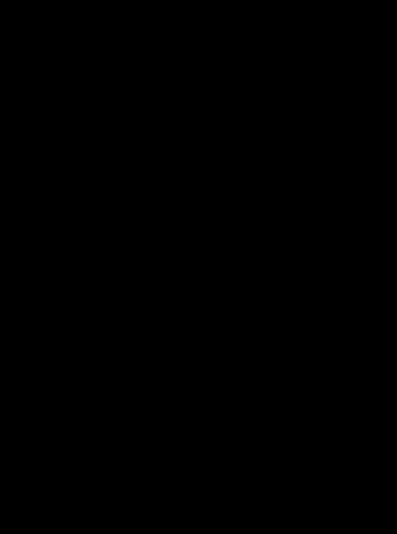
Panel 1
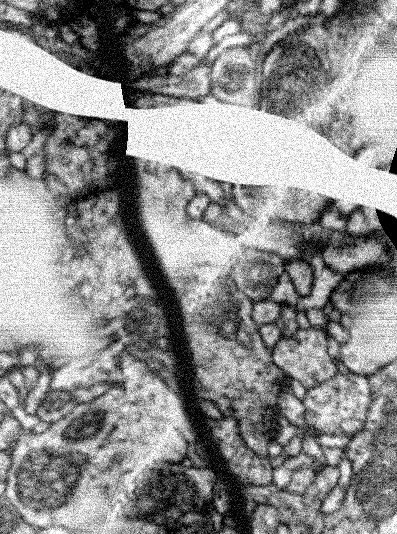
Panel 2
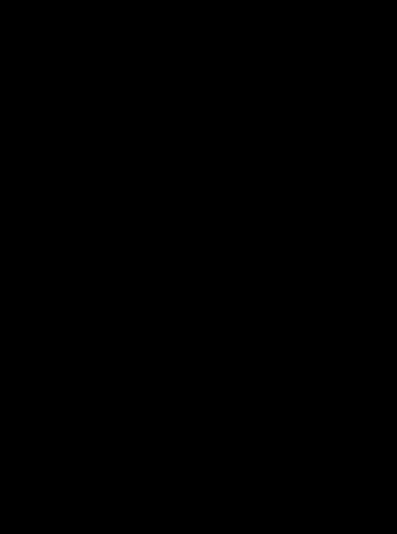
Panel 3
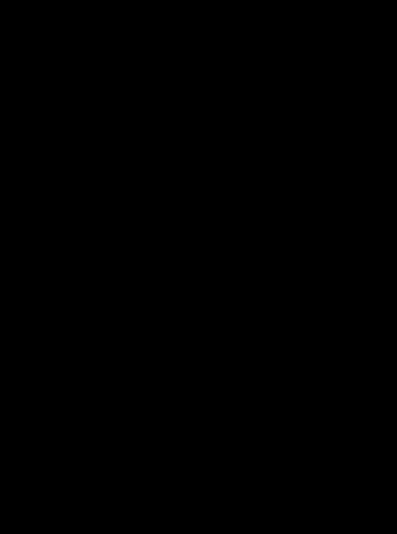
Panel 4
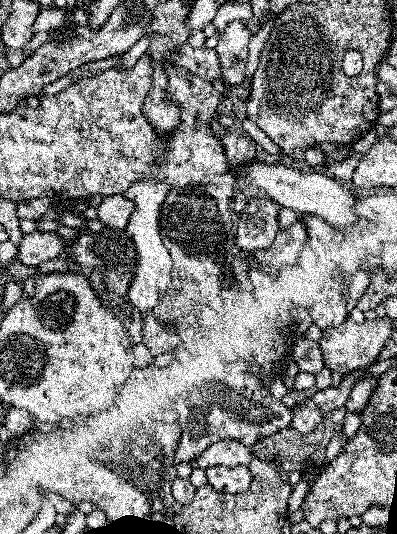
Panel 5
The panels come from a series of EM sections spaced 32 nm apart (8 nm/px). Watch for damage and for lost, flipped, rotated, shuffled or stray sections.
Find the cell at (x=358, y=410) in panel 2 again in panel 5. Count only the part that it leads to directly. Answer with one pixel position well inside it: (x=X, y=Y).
(x=353, y=345)

